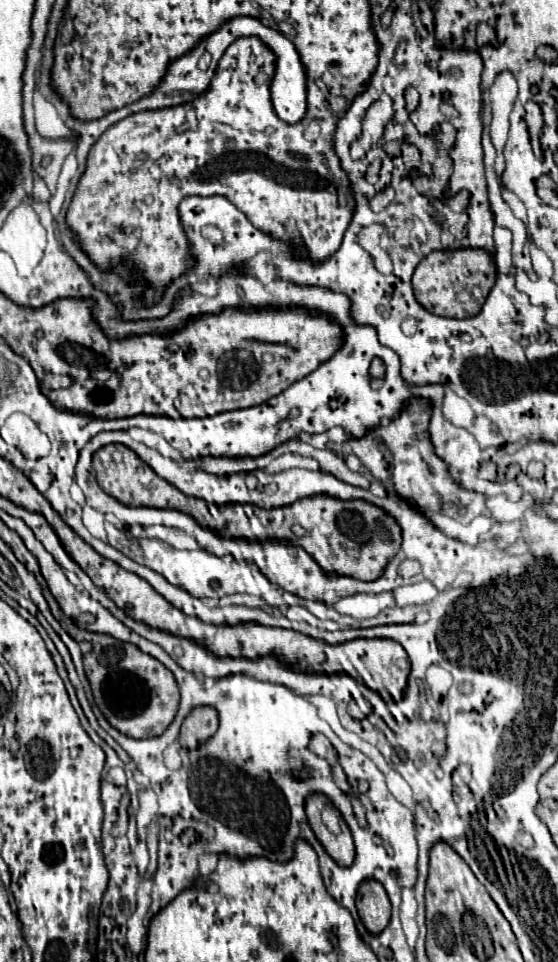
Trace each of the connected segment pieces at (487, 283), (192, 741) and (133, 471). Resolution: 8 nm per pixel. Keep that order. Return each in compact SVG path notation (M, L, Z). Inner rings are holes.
M454 249L454 251L432 251L424 257L412 277L412 287L416 301L434 315L452 317L452 319L466 319L480 313L484 299L490 293L496 281L496 267L492 255L482 249Z
M196 707L182 723L180 745L184 749L198 749L218 731L218 715L212 707Z
M106 445L92 457L92 472L98 479L98 485L116 501L128 507L156 507L156 509L176 509L182 513L208 513L208 505L200 499L190 499L178 491L168 481L160 479L144 461L124 445Z

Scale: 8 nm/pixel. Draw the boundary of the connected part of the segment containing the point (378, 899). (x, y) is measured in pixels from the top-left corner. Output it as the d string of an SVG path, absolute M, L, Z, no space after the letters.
M378 881L362 883L362 887L358 889L356 909L358 909L360 921L372 935L382 933L390 923L392 905L390 905L390 899L388 899L384 887Z

